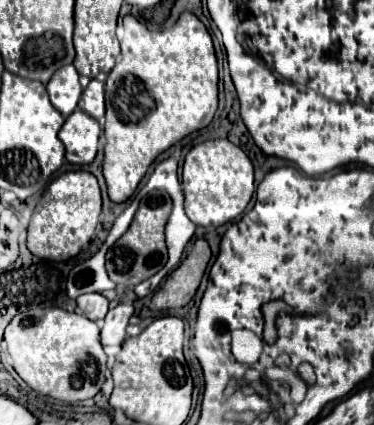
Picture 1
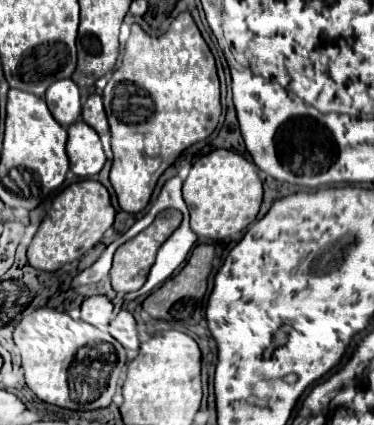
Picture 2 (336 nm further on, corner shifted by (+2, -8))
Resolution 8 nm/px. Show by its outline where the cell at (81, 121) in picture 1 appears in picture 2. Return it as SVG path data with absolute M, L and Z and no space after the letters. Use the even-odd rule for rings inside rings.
M82 120L68 128L66 152L70 158L70 170L80 178L96 176L106 162L100 136Z

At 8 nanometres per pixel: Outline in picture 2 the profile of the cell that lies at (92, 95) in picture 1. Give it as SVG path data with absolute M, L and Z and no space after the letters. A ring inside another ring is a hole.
M92 94L86 104L82 106L82 120L86 124L90 124L96 134L100 136L100 144L103 146L110 146L110 130L106 114L104 114L104 106L102 106L102 98L98 94ZM104 135L109 135L102 138Z

